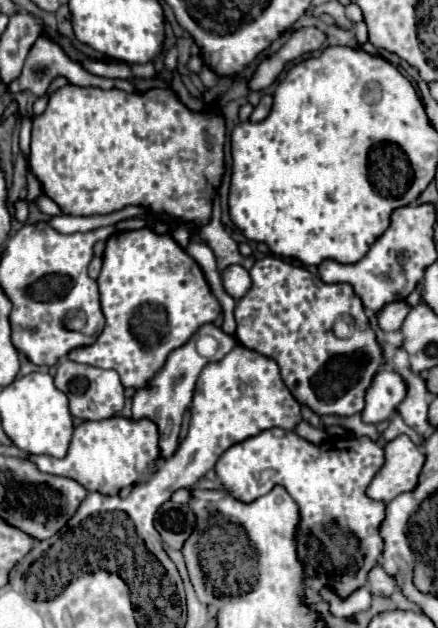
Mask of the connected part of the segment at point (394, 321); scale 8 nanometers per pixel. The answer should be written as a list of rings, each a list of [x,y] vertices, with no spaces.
[[[390,302],[390,304],[386,304],[386,308],[382,308],[382,312],[378,312],[378,326],[384,332],[400,330],[408,310],[410,308],[406,306],[406,302]]]

